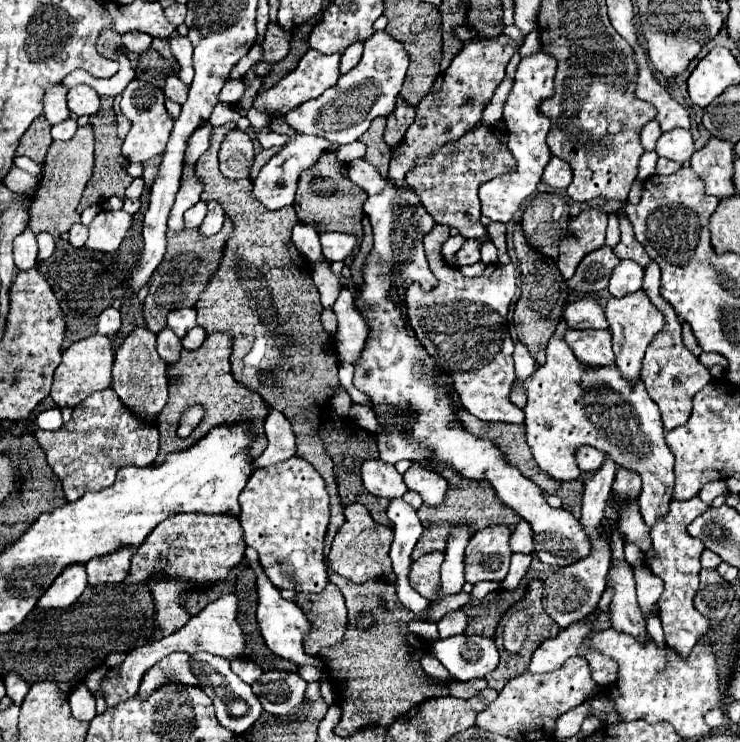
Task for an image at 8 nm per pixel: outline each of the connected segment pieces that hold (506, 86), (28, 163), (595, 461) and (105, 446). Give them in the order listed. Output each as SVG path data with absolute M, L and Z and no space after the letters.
M504 78L504 82L500 84L500 88L496 90L494 98L490 100L490 104L486 106L486 110L482 114L482 120L480 120L482 126L494 126L500 120L502 108L504 108L504 102L506 102L510 90L512 90L512 80L510 78Z
M18 156L18 158L14 160L14 166L30 172L32 176L38 176L38 174L40 174L40 164L36 164L34 160L30 160L30 158L26 158L26 156Z
M582 446L576 450L576 462L582 472L596 472L606 460L606 454L592 448L592 446Z
M112 388L94 392L82 400L72 414L72 422L62 424L60 430L34 430L34 436L44 450L48 464L62 480L64 494L70 502L84 492L96 492L110 486L116 472L124 466L150 466L158 452L158 428L140 422L128 408L124 408Z

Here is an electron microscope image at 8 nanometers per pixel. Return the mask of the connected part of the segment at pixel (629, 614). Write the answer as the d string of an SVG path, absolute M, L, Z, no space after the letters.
M608 532L608 536L612 544L612 566L608 580L612 580L614 584L614 598L610 604L612 628L618 632L626 632L628 636L634 636L636 640L642 640L642 644L646 644L646 640L650 638L646 632L646 620L636 602L634 574L624 558L624 542L618 532Z

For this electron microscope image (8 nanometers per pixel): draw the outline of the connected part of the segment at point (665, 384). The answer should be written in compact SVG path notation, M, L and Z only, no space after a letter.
M650 262L646 266L644 272L644 284L642 290L648 294L650 302L666 316L666 326L660 334L656 334L656 338L650 342L644 362L642 362L642 380L646 384L646 390L650 394L650 398L658 404L660 414L662 414L662 424L666 430L674 430L682 424L688 422L690 412L692 412L692 398L694 394L704 388L712 376L708 372L706 366L702 366L698 362L698 358L682 344L682 326L678 324L678 316L674 312L674 308L670 308L670 304L666 304L666 300L662 300L660 296L660 268L656 262Z

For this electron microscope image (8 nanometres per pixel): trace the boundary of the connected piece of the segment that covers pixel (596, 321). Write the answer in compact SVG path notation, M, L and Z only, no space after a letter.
M590 296L566 304L562 316L566 320L566 326L572 330L574 328L608 328L604 310Z

